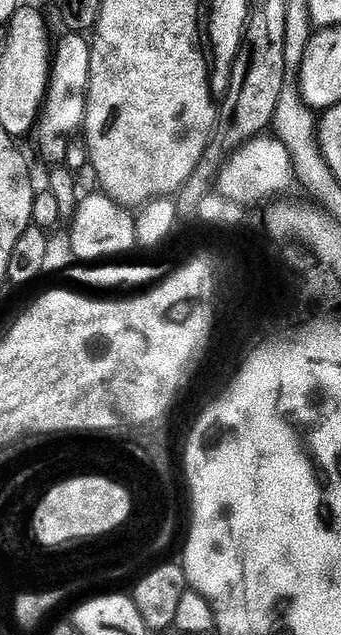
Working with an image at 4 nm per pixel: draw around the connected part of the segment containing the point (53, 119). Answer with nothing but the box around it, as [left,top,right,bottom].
[33,34,91,165]

